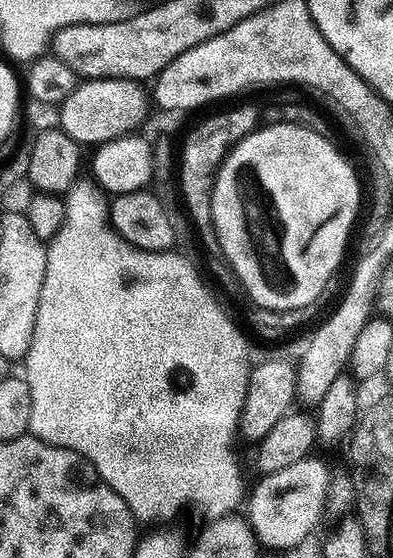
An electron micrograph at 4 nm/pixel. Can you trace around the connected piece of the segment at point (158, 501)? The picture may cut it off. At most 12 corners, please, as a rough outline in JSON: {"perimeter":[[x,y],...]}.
{"perimeter":[[79,179],[29,435],[132,510],[243,503],[246,336]]}

